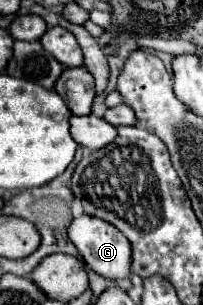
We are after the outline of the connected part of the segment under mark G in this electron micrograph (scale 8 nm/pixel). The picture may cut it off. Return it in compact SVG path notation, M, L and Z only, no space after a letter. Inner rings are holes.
M83 213L81 217L73 219L73 223L69 225L69 239L75 243L75 247L83 255L83 261L87 263L87 267L91 267L97 275L111 279L111 281L131 277L131 269L129 269L129 265L133 263L131 245L127 241L127 237L113 225Z

